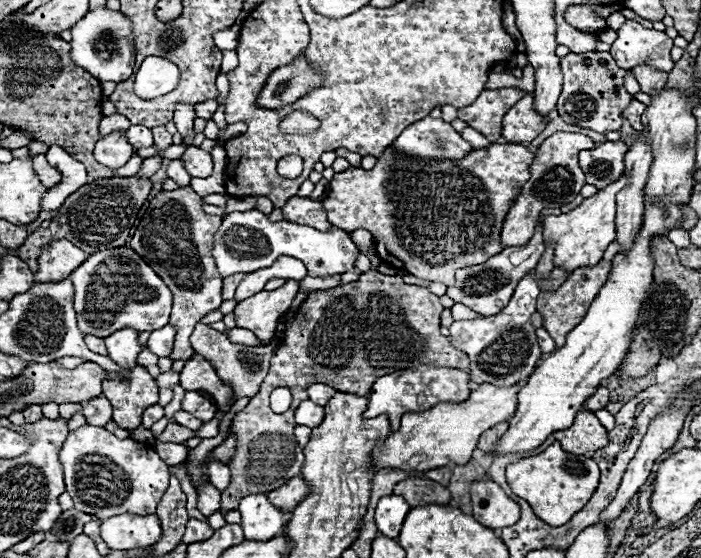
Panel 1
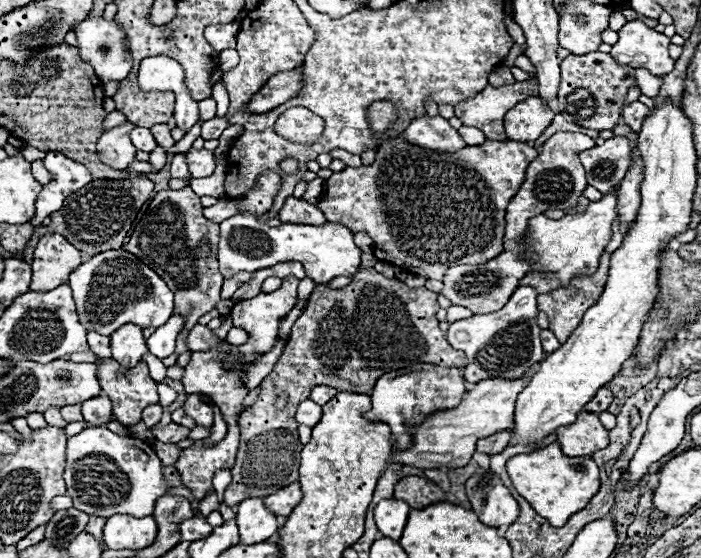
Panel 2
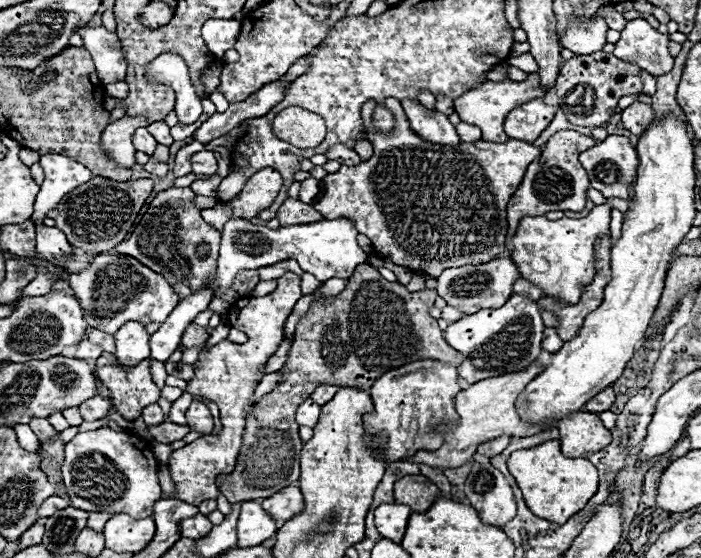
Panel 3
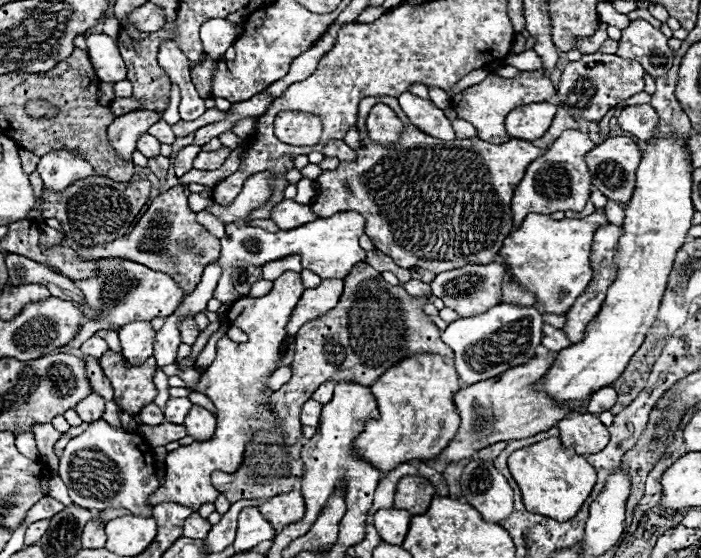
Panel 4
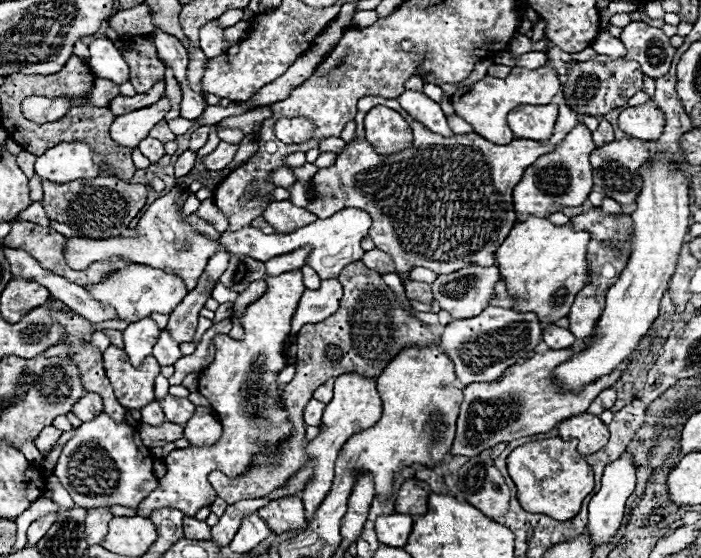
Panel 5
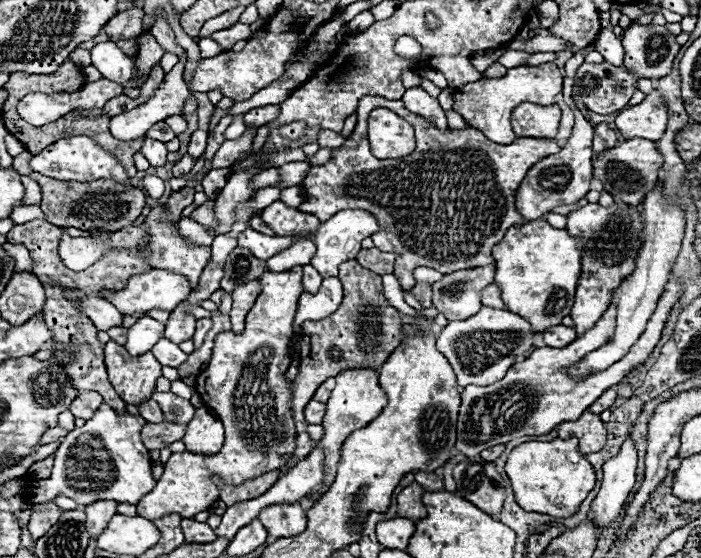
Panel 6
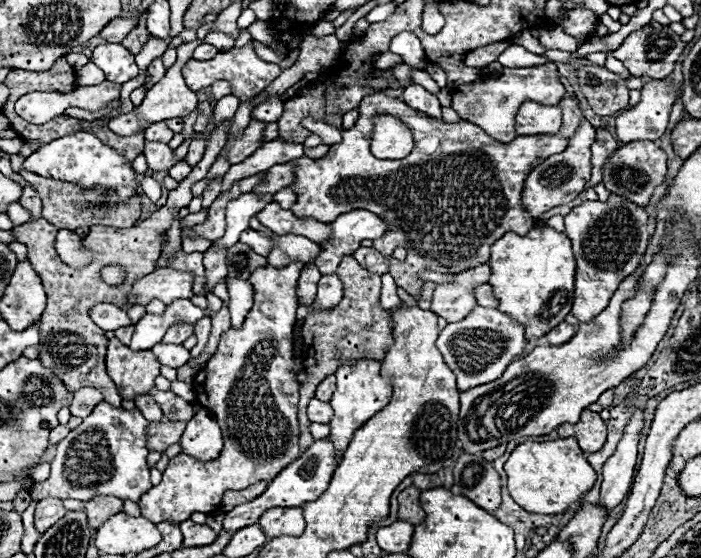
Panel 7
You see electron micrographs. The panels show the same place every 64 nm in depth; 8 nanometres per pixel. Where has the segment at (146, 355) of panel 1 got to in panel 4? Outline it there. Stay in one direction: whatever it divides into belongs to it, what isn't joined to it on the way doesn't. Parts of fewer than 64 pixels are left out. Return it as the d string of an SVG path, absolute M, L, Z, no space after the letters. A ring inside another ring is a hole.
M158 368L156 370L156 376L154 376L154 384L156 384L156 388L158 388L158 396L156 396L156 404L158 406L166 406L166 400L170 398L170 394L168 394L168 376Z

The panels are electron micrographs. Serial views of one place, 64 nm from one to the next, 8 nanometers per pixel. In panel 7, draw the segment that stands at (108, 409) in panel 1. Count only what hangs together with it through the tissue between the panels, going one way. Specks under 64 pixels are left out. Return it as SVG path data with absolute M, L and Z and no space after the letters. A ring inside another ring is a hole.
M82 388L78 392L74 392L74 398L72 398L72 404L70 404L70 412L72 416L78 416L78 418L86 418L90 414L90 410L94 410L94 406L98 402L102 402L102 394L100 390L94 390L94 388Z

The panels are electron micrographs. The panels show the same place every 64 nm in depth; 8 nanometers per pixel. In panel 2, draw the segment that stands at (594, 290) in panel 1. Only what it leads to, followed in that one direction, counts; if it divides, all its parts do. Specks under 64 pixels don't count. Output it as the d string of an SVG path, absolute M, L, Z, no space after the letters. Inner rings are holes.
M604 252L602 258L600 258L598 272L594 276L574 278L574 282L570 282L568 288L558 288L558 290L552 290L548 294L540 294L538 296L538 308L548 314L550 330L556 334L556 338L560 342L568 340L568 336L572 334L572 330L582 322L582 316L586 314L586 310L598 302L598 298L600 298L600 294L604 290L604 284L608 280L608 264L610 264L610 254Z

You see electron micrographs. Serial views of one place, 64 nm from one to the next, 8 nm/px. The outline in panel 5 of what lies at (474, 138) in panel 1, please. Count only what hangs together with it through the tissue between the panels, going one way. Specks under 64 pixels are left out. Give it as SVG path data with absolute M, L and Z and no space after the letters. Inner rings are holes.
M456 114L448 116L448 124L450 124L450 128L452 128L454 134L466 134L466 132L472 132L472 126L470 126L466 120L462 120L460 116L456 116Z

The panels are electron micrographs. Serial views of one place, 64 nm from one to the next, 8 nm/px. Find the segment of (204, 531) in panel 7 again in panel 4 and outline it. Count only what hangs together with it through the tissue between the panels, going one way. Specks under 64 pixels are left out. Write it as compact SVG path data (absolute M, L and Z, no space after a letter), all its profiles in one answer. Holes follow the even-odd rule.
M194 512L192 516L188 516L188 518L184 520L184 536L186 536L186 538L204 540L208 532L210 532L208 520L202 518L202 516L198 516L198 512Z

